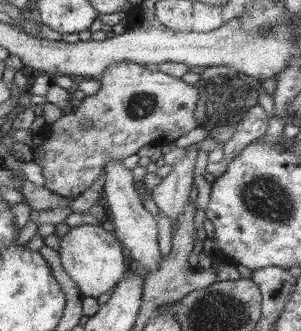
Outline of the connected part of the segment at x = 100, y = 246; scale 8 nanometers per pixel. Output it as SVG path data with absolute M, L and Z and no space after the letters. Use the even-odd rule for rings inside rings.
M87 224L69 228L69 232L65 232L59 240L59 260L65 274L79 288L83 298L99 298L101 294L113 290L115 284L121 282L129 272L129 258L111 228Z

